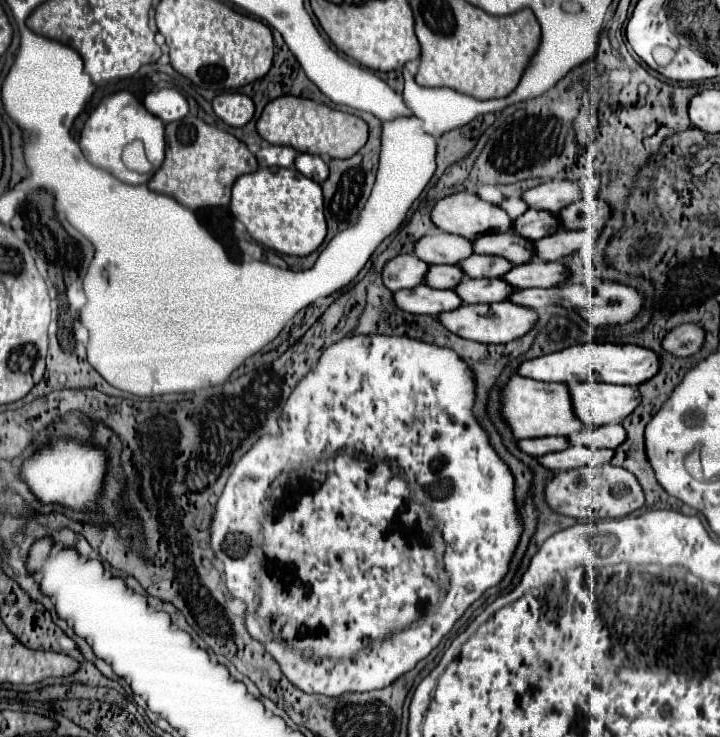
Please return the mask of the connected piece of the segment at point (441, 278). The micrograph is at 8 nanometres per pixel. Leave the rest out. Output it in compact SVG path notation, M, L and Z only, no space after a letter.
M430 266L428 276L424 276L424 284L430 288L454 288L462 278L462 270L458 266Z

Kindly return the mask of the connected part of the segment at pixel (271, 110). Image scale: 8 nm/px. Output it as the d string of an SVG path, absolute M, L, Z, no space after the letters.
M280 96L266 104L256 130L262 140L278 146L290 146L296 152L326 154L330 158L348 158L356 154L368 140L368 126L362 118L328 108L308 98L300 96Z

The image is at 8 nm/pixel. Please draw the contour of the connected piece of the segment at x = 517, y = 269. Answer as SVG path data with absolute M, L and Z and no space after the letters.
M532 260L528 264L514 266L510 272L502 276L512 288L552 288L566 280L566 270L560 262L540 262Z

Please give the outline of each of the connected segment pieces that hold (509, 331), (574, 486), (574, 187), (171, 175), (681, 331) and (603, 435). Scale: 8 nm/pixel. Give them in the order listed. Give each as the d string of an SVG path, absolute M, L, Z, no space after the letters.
M504 300L504 302L494 302L494 304L466 304L452 312L438 314L436 318L440 318L440 324L444 324L444 328L448 328L460 338L474 340L474 342L486 342L486 344L504 344L504 342L512 342L520 338L522 334L526 334L534 326L538 314L524 306Z
M610 464L598 466L594 470L588 466L582 466L582 468L572 468L572 470L554 474L546 482L544 498L554 512L572 516L572 518L582 518L582 520L624 518L644 504L644 494L636 476L632 476L624 468L616 468Z
M552 180L522 192L522 200L526 202L528 208L544 208L544 212L560 212L580 194L582 194L580 184L568 180L562 182Z
M188 114L184 120L176 120L166 126L166 158L150 178L148 188L172 196L178 204L190 210L228 206L234 180L242 174L254 172L256 168L258 162L244 142Z
M682 324L664 336L662 350L668 356L686 358L686 356L696 354L700 350L702 342L704 342L704 330L702 328L698 328L696 324Z
M584 428L580 432L574 432L568 436L568 442L572 446L582 444L582 446L606 446L606 448L616 448L626 438L624 430L608 430L608 428Z

